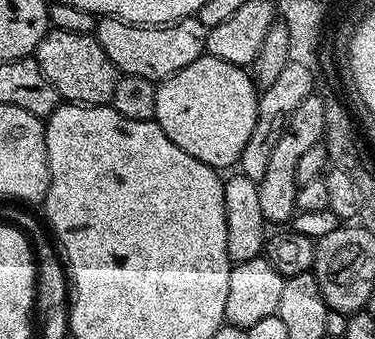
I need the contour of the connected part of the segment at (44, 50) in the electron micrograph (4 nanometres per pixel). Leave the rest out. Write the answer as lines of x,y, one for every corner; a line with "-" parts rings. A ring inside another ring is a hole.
51,29
46,32
32,58
40,65
40,73
52,81
52,89
67,103
84,103
87,107
109,104
112,89
116,89
119,77
117,71
108,61
108,53
100,49
93,34
81,35

